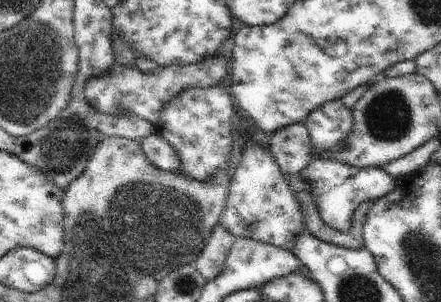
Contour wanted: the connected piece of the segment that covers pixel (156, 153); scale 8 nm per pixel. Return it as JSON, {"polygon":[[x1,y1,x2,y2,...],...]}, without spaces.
{"polygon":[[155,132,144,138,139,144,150,164,156,168,164,172,177,172,180,168,180,158,176,150,164,140,164,136]]}

